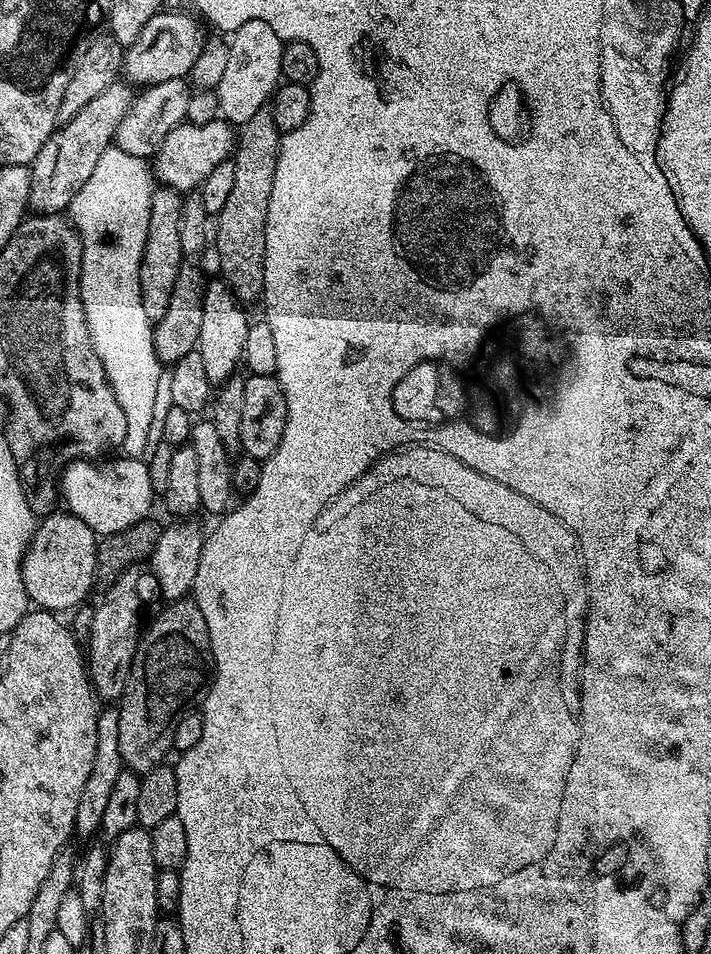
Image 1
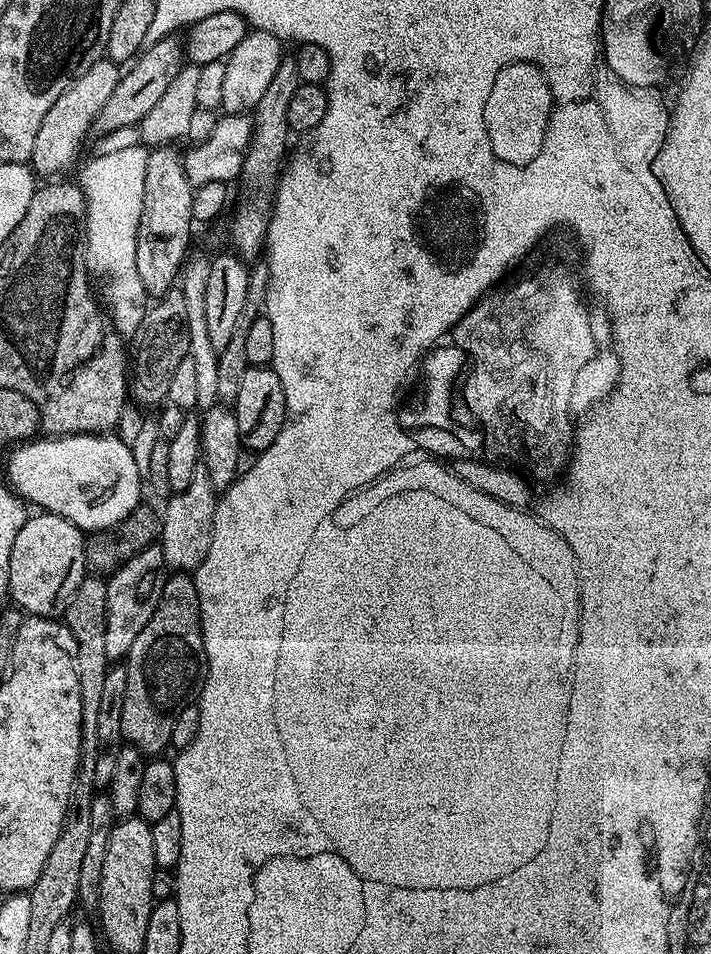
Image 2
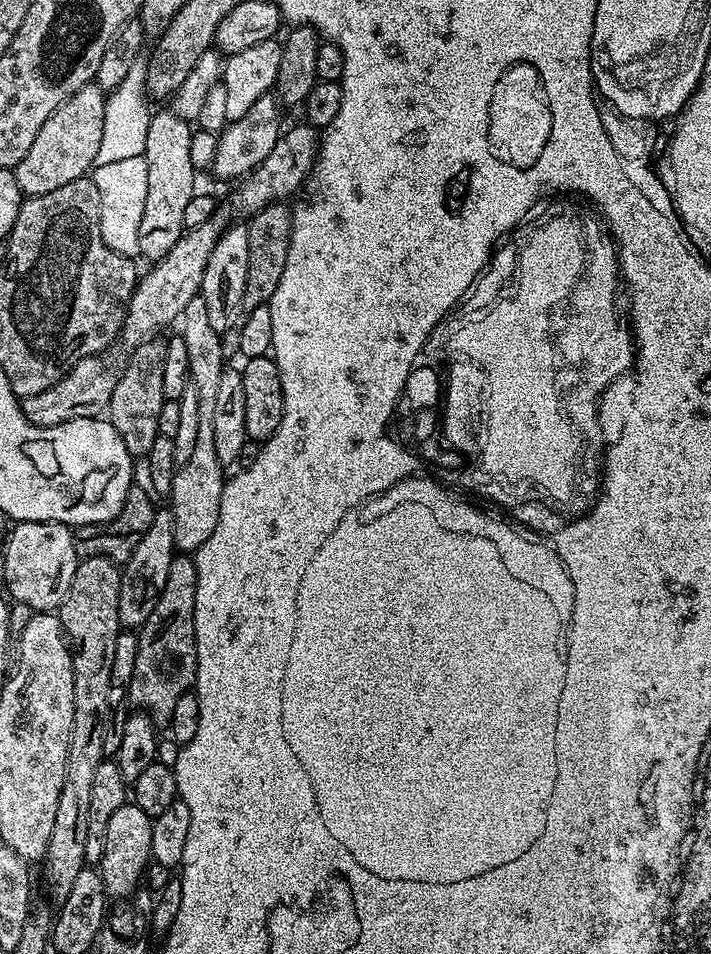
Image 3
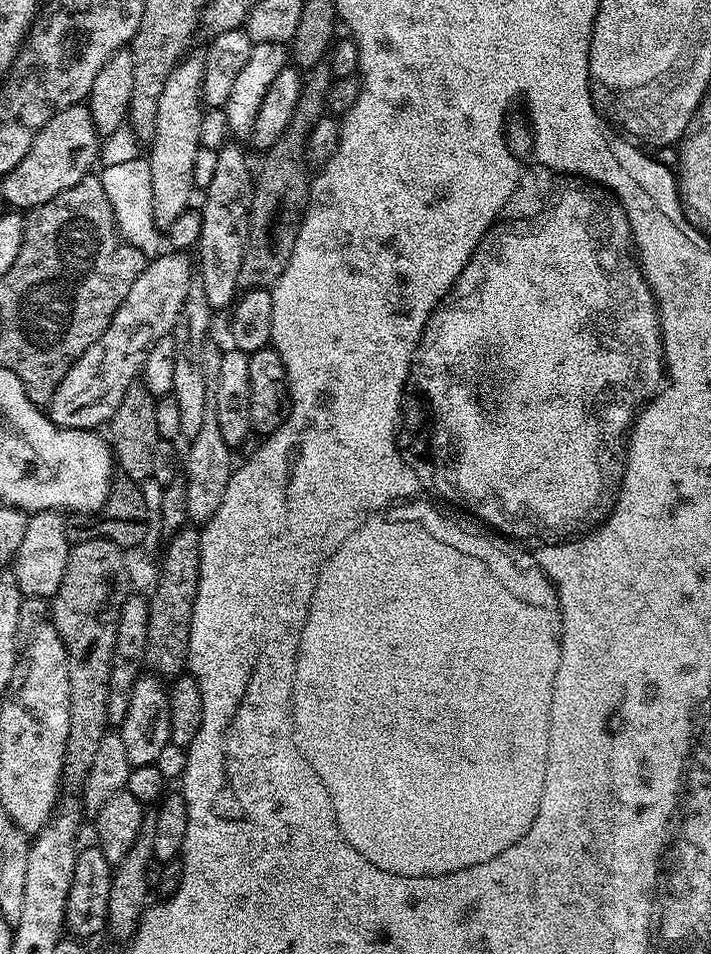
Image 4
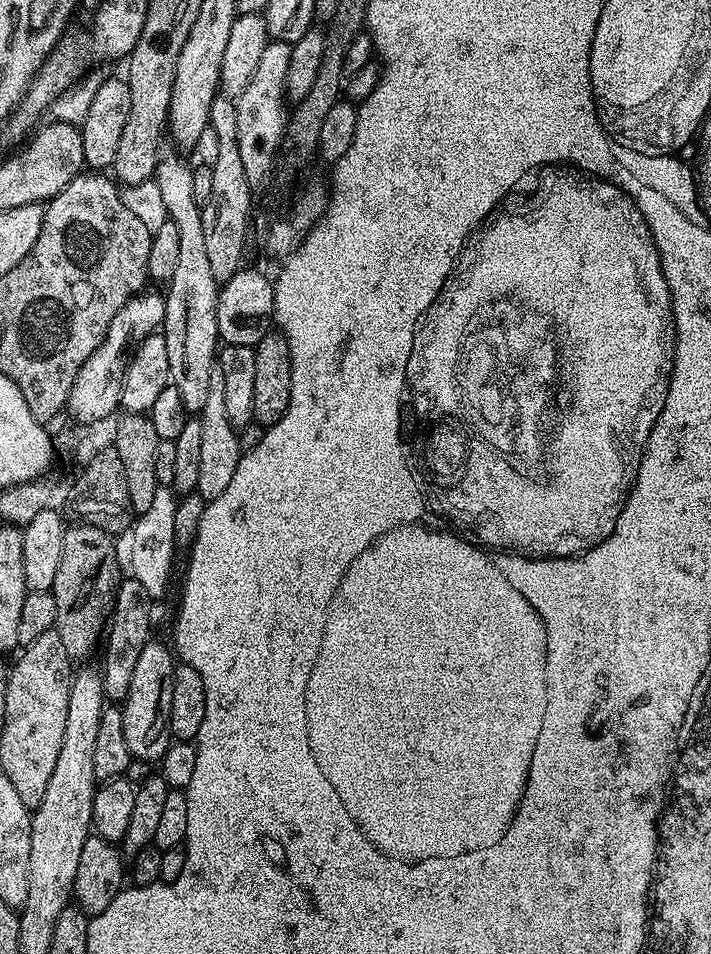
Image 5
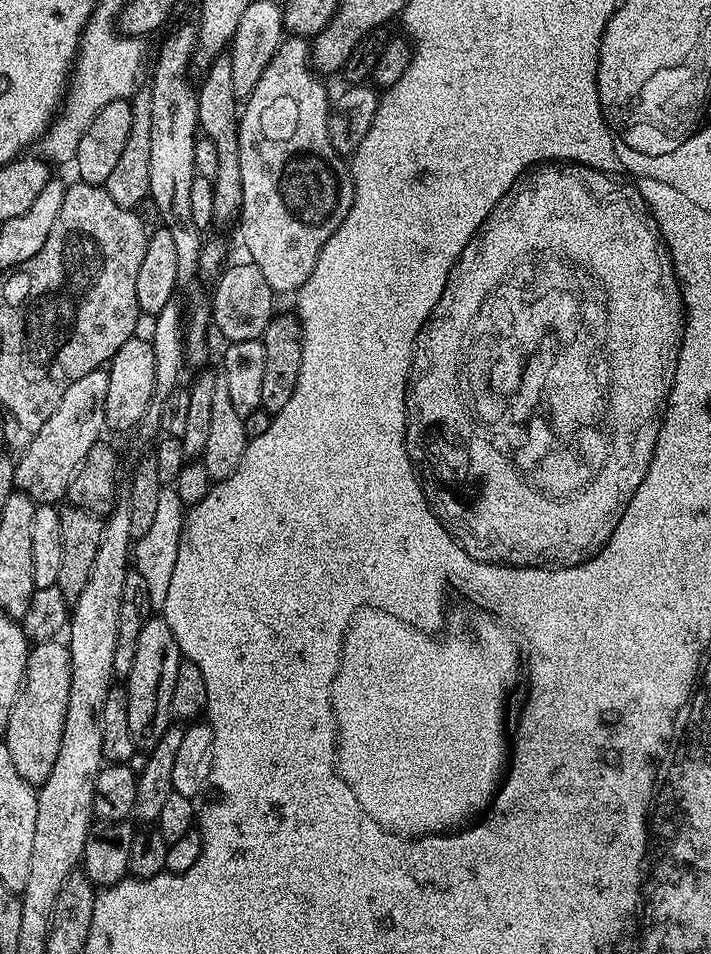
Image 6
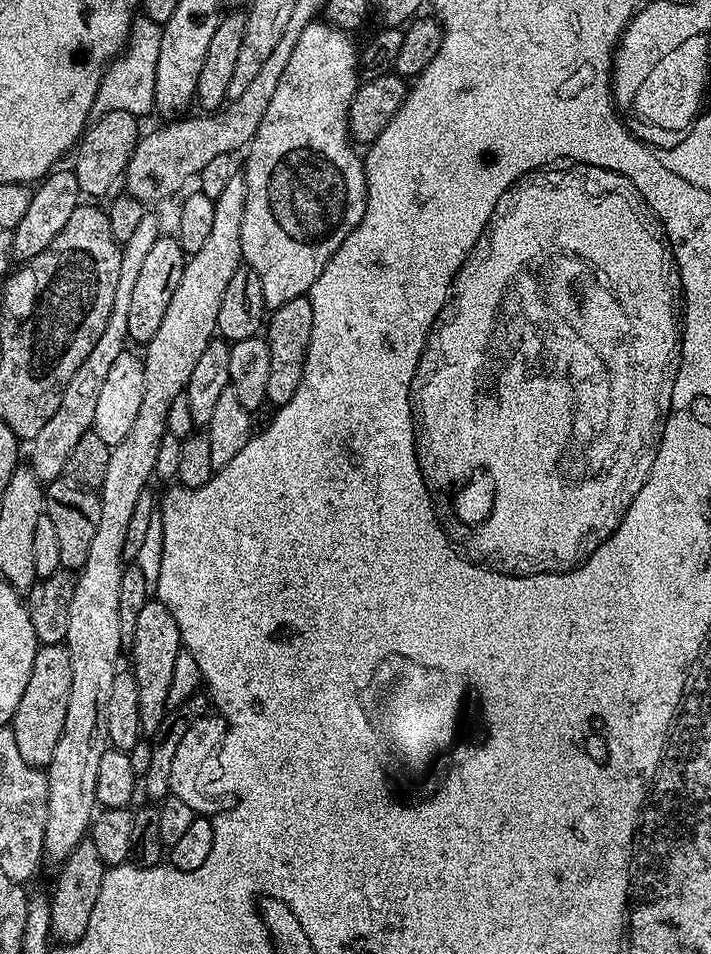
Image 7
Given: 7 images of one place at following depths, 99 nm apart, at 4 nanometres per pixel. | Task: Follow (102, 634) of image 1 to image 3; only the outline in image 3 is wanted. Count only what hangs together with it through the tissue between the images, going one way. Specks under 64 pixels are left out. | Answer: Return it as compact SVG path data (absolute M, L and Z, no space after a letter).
M161 507L154 514L154 522L150 522L150 530L146 530L135 541L132 557L128 565L123 565L120 574L120 597L118 598L118 618L121 625L128 630L143 628L146 618L150 618L154 610L154 602L158 602L158 594L162 594L162 586L166 586L166 574L170 570L170 562L177 555L174 542L174 514L171 507Z

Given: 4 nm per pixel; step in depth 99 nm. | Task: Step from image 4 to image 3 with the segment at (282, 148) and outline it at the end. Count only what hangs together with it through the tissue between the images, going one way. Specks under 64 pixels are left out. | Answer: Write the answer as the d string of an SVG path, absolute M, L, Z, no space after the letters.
M273 202L267 204L261 212L254 214L247 221L250 250L246 266L246 290L242 290L242 302L234 309L234 318L230 321L228 332L233 337L242 334L242 326L246 326L246 318L258 310L258 306L271 301L274 290L278 290L278 282L282 282L282 270L286 270L286 254L290 250L290 234L292 233L292 209L287 203Z

